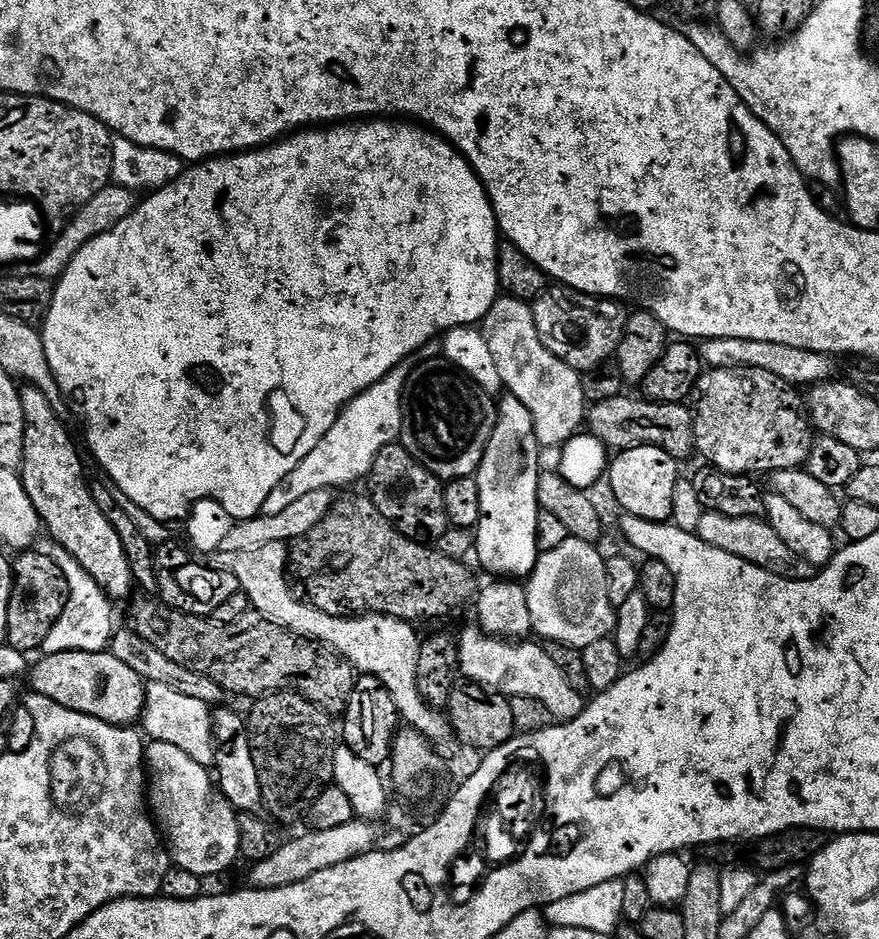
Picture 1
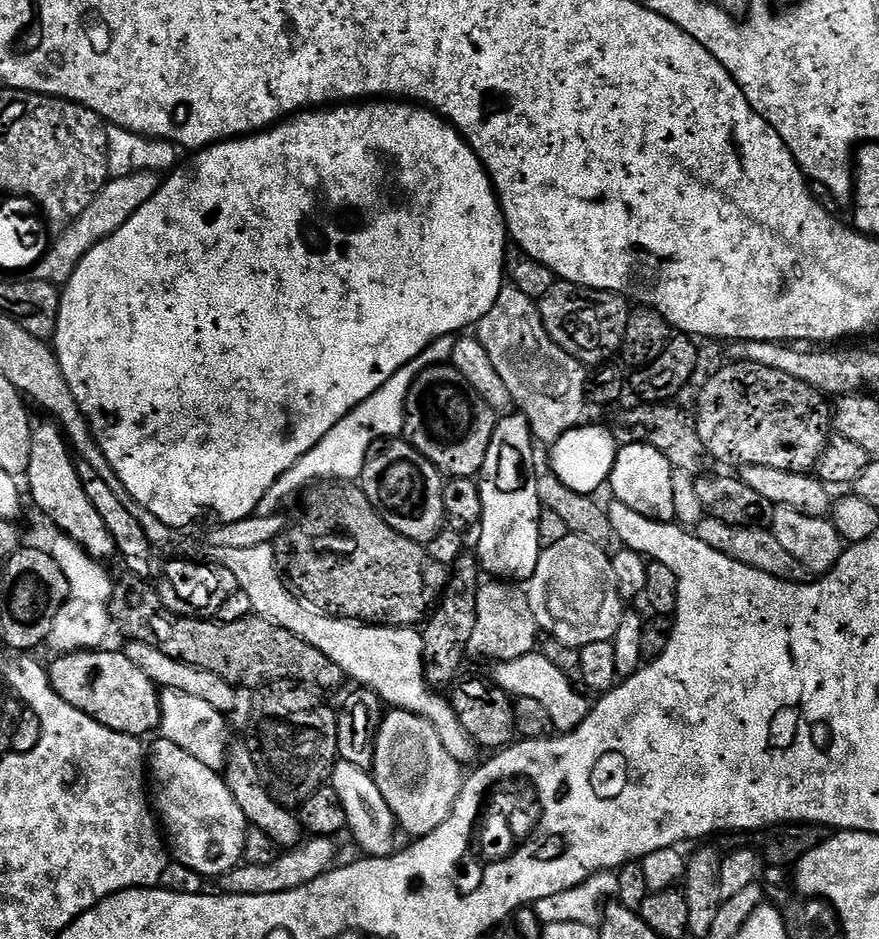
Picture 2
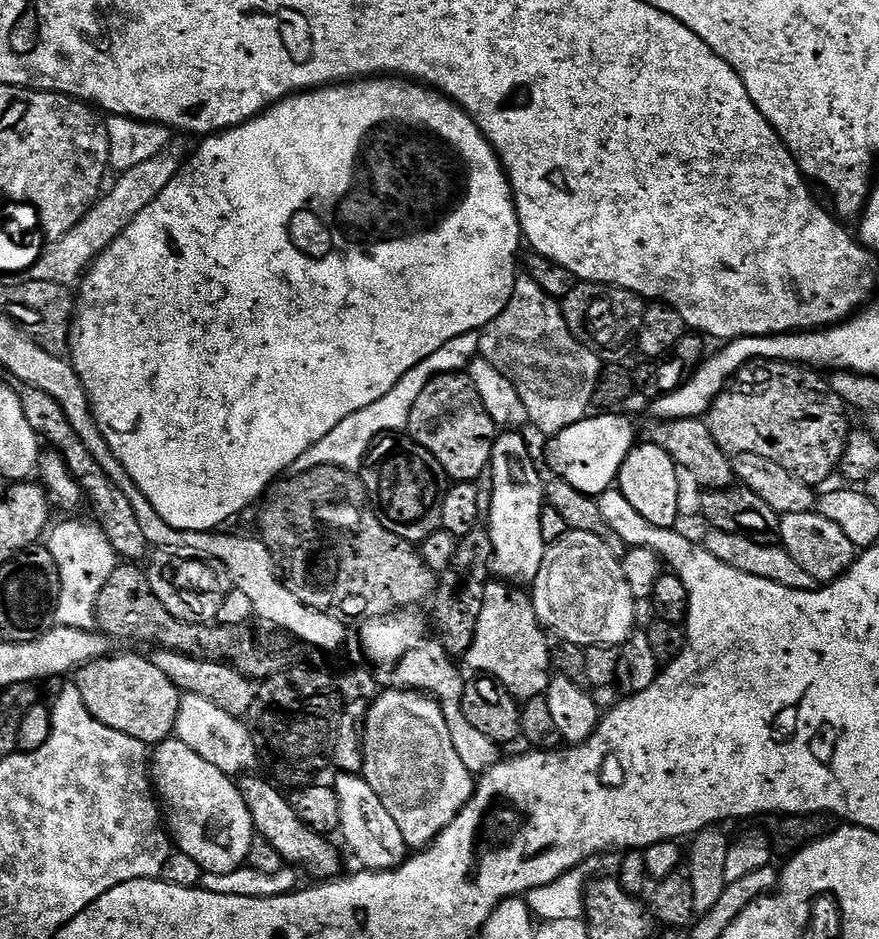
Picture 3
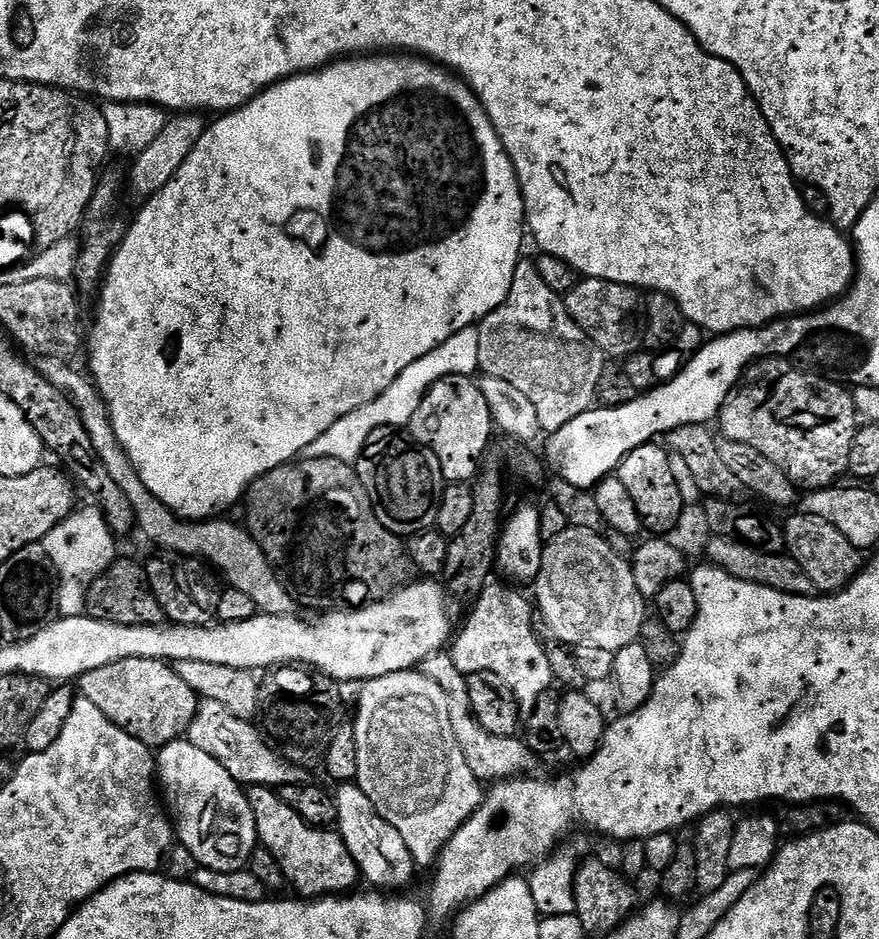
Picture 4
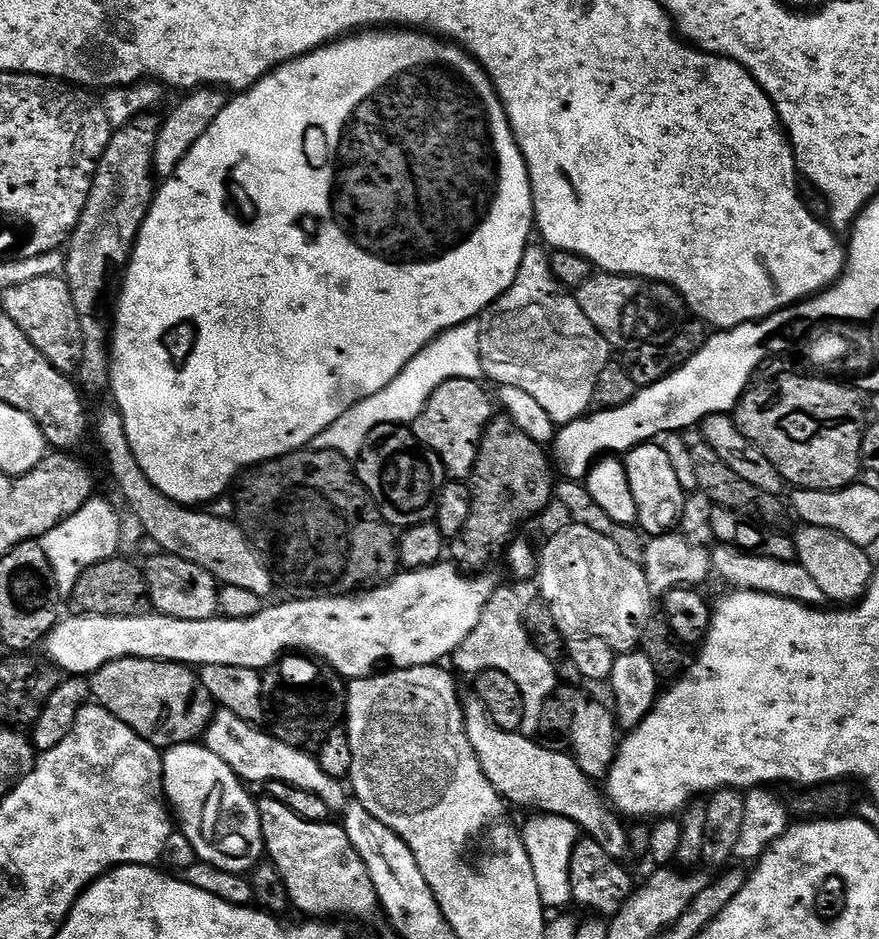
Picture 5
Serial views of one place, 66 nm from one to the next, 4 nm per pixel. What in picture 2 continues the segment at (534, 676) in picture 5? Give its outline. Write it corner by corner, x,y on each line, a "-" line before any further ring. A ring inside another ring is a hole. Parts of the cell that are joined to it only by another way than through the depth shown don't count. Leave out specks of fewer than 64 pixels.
490,580
481,585
476,601
478,622
475,623
473,637
468,643
471,655
476,654
492,660
491,662
504,663
528,656
537,649
540,627
530,609
528,593
523,587
512,582

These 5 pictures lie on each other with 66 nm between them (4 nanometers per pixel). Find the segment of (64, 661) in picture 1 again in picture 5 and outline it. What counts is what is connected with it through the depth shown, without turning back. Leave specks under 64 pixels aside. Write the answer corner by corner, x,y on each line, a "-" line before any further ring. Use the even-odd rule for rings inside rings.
128,656
124,660
110,662
91,673
90,696
100,707
114,714
114,718
130,726
134,734
138,734
143,740
161,750
199,741
214,715
213,698
200,685
199,675
191,667
172,664
168,660
139,660
136,656

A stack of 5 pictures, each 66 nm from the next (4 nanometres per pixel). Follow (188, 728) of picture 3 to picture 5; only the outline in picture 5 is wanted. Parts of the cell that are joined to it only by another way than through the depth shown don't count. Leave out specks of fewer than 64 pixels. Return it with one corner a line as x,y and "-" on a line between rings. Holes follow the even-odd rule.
220,710
213,715
212,721
208,723
202,743
214,754
218,754
218,758
222,758
222,762
226,762
226,766
230,766
232,773
239,776
241,781
253,780
254,783
264,786
277,780
283,784
318,794
318,798
322,798
322,802
326,802
329,813
343,813
350,803
349,789
341,781
330,778
330,774
326,774
322,770
319,759
311,751
286,746
286,742
282,742
277,736
272,735
271,731
265,730
263,727
261,727
262,729
256,727
260,726
238,718
238,714

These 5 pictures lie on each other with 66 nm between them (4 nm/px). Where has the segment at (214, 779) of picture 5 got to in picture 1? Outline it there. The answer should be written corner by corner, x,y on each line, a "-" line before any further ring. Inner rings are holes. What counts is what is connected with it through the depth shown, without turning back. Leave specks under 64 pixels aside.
152,740
144,749
146,761
146,799
150,805
151,815
166,841
171,863
182,870
190,870
190,874
198,874
201,878
216,876
224,872
235,860
241,859
239,846
238,813
214,783
214,776
209,769
203,768
190,754
178,750
178,746
170,746
170,742

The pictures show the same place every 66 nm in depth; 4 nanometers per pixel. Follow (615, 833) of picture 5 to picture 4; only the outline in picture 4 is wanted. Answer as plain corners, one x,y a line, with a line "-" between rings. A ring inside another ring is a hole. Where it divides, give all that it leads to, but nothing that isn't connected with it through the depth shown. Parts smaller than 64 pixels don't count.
441,650
428,657
422,665
422,672
436,682
438,686
442,686
442,690
448,699
450,722
454,726
454,738
458,738
458,746
462,746
462,754
466,754
466,762
470,762
470,770
474,770
474,774
480,781
507,782
531,773
528,771
532,768
534,754
523,739
516,736
495,736
487,732
476,721
470,706
468,676
459,672
447,651

